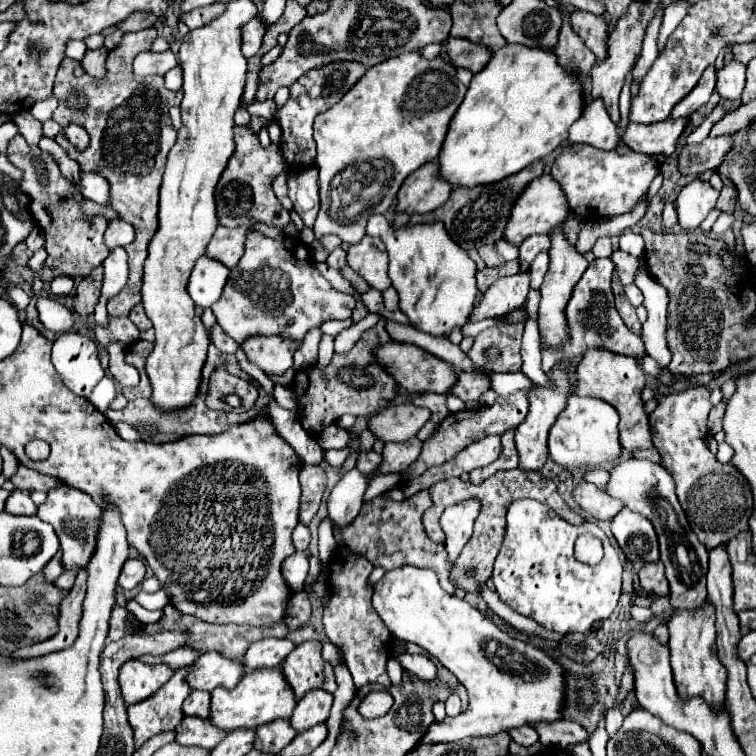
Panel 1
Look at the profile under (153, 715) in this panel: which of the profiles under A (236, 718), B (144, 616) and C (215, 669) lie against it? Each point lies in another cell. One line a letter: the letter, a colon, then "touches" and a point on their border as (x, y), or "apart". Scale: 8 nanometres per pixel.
A: apart
B: apart
C: touches (187, 679)

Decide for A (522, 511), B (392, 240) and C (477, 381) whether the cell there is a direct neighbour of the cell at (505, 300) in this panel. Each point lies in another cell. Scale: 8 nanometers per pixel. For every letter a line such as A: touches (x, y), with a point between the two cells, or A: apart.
A: apart
B: touches (470, 314)
C: apart

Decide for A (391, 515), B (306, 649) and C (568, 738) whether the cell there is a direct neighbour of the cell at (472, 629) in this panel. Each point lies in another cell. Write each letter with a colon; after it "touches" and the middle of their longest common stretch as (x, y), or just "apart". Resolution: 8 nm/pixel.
A: touches (425, 568)
B: apart
C: touches (548, 722)

